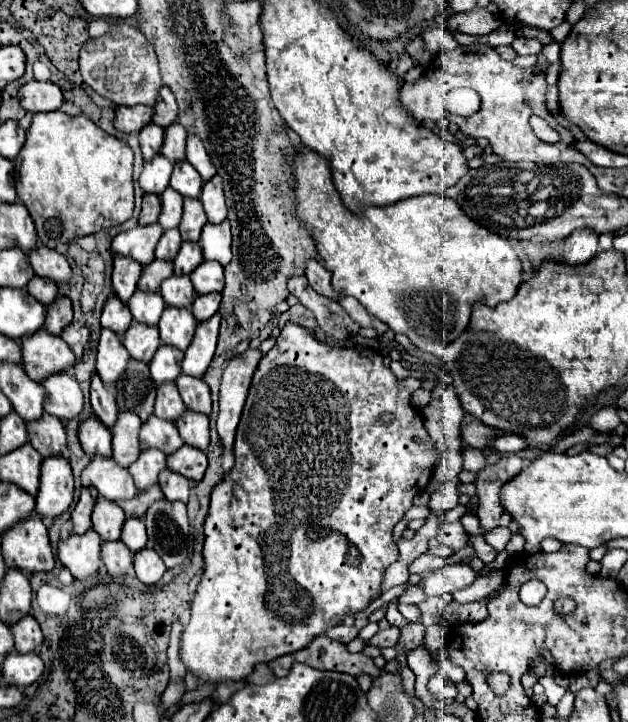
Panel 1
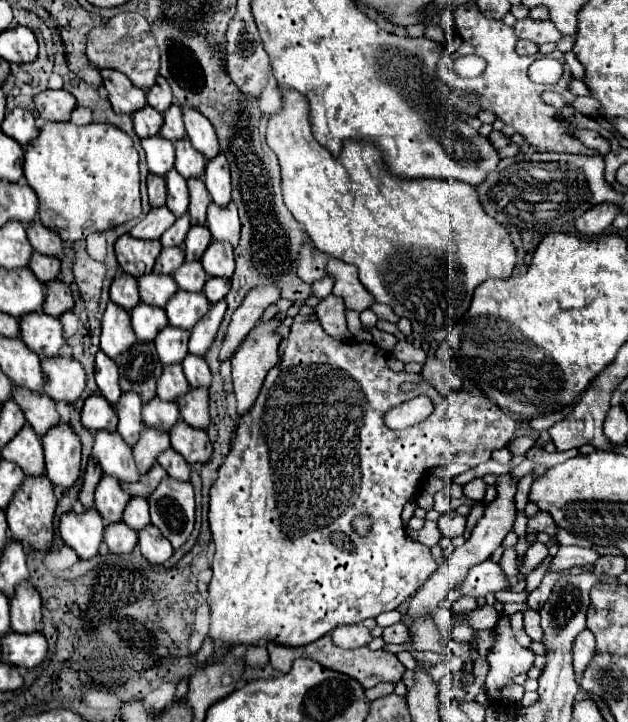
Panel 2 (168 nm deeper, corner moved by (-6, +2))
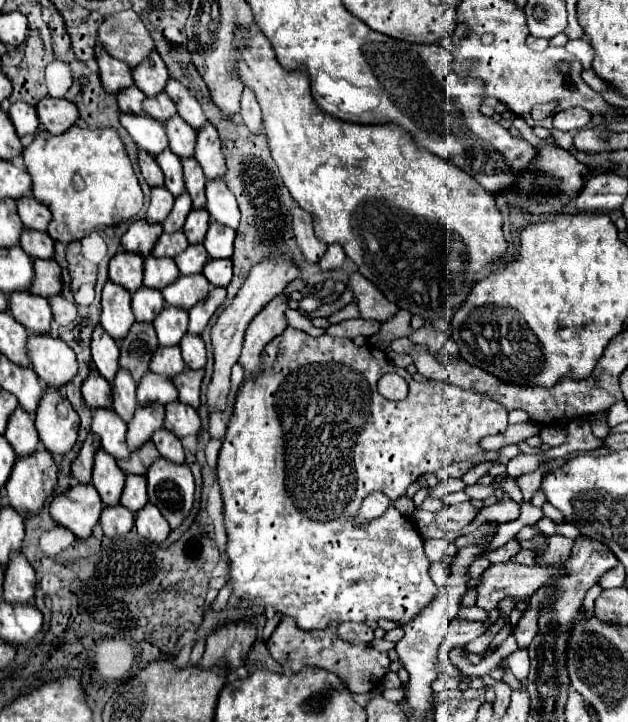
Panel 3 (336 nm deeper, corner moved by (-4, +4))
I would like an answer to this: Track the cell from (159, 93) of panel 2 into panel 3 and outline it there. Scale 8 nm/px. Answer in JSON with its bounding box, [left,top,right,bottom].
[132,50,168,96]

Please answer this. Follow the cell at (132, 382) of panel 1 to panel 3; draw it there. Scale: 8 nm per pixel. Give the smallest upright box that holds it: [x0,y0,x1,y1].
[120,322,158,382]

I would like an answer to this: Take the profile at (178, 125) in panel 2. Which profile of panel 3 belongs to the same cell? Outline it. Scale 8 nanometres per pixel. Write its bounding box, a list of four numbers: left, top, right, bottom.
[144,92,176,122]

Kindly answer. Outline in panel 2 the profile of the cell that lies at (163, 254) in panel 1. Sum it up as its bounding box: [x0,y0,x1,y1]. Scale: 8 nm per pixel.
[160,214,190,248]

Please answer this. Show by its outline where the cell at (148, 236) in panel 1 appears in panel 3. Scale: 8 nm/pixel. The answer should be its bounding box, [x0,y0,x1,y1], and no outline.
[146,186,174,222]

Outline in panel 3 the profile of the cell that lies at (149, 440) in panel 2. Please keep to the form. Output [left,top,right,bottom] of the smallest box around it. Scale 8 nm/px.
[128,406,164,450]

